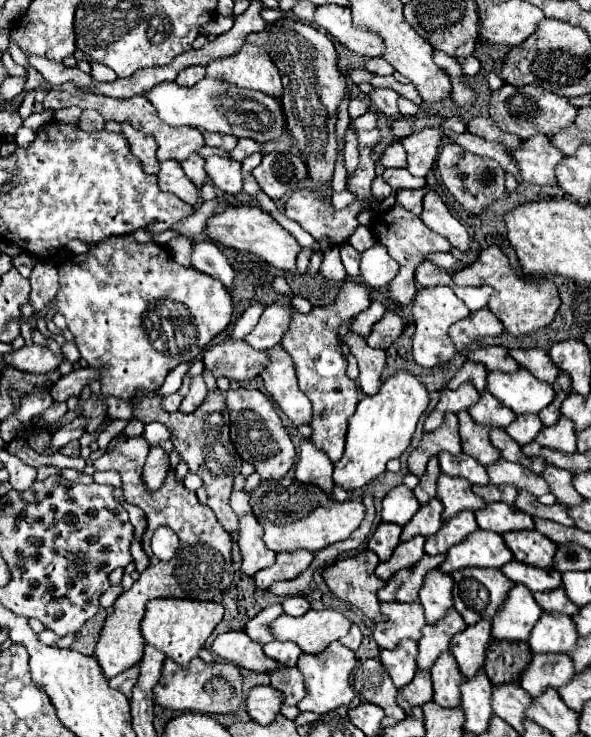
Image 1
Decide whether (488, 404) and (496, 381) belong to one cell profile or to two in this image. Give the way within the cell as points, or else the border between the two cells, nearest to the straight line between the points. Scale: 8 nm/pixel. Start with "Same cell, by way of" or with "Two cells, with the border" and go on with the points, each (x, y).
Two cells, with the border (486, 391), (493, 394), (499, 402), (511, 408), (516, 415)

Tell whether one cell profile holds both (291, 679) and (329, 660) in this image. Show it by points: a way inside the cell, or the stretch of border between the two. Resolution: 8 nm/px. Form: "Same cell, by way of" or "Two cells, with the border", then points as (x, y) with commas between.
Two cells, with the border (296, 667), (301, 671), (301, 674), (303, 675), (304, 687), (306, 690), (306, 696), (299, 702), (299, 704), (297, 704), (297, 707)

